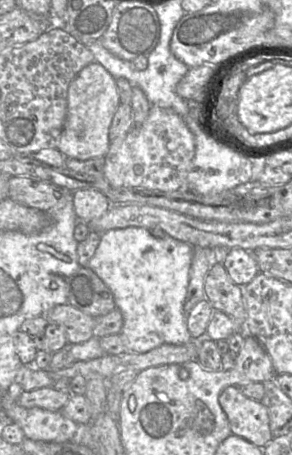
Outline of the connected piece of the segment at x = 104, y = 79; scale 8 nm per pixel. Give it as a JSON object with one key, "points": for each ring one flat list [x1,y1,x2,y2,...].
{"points":[[96,61,85,66,68,87,66,120,57,149,78,160,105,157,110,146,109,129,120,103,116,79]]}

